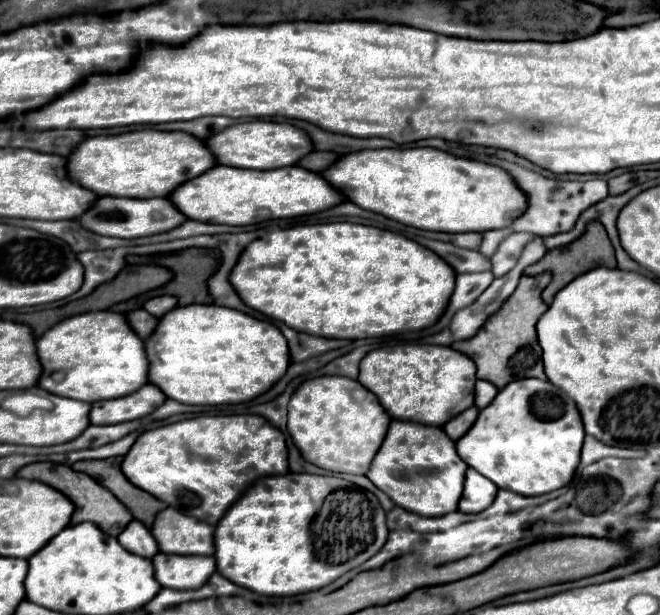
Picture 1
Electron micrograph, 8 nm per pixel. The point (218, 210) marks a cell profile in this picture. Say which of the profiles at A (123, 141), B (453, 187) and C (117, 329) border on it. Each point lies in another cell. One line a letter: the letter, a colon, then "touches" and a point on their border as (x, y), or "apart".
A: touches (192, 178)
B: touches (333, 186)
C: apart

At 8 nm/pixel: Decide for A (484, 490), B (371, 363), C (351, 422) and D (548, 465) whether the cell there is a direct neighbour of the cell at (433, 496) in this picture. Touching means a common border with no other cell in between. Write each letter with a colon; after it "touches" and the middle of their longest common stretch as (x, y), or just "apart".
A: touches (462, 487)
B: touches (418, 424)
C: touches (379, 447)
D: touches (459, 456)

